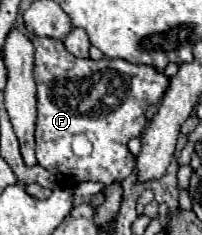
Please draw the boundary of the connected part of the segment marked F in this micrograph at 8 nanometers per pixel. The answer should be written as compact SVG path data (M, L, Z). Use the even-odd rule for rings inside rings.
M32 38L34 44L34 80L38 100L36 120L36 158L62 188L76 188L80 182L122 182L134 170L134 156L128 150L128 140L140 136L146 126L146 108L158 104L170 86L170 78L154 66L132 64L126 60L78 60L66 52L60 40Z

